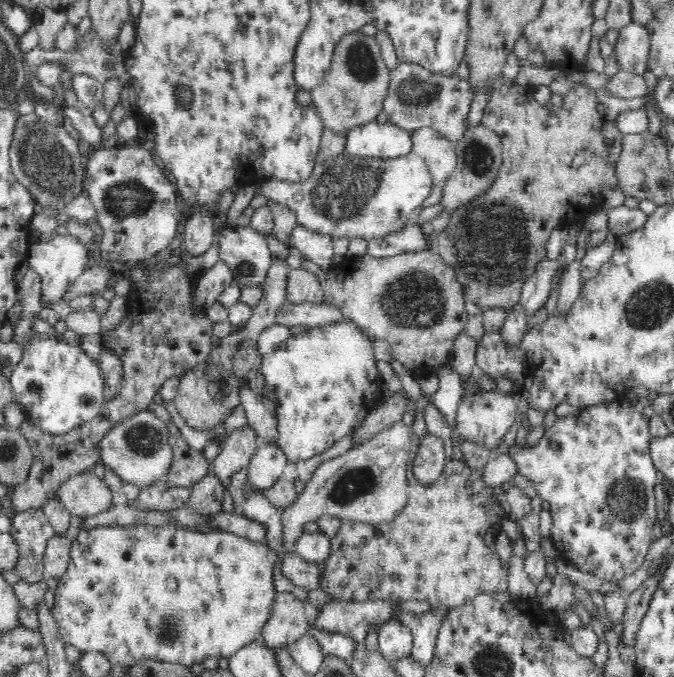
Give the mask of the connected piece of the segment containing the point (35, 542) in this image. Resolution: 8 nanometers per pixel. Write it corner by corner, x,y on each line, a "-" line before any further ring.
41,508
20,510
11,522
12,536
20,545
20,560
16,569
22,580
34,584
46,577
42,556
46,540
55,534
55,527

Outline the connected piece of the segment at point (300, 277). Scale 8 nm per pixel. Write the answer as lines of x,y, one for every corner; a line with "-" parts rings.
302,267
289,268
287,278
287,300
291,303
309,302
317,305
324,302
323,286
317,275

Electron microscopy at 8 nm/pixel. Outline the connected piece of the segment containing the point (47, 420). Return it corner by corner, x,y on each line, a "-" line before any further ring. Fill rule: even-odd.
33,338
23,348
23,357
17,366
8,372
15,399
23,406
30,420
50,434
66,434
69,430
89,422
104,406
104,375
99,360
88,358
79,346
54,338

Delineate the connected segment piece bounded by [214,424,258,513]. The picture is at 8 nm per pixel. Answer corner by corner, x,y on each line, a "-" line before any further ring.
248,424
234,429
224,438
221,453
215,459
215,470
224,487
224,504
222,510
226,513
234,513
232,506
232,498
226,490
228,484
228,474
232,474
234,470
249,468
252,457
257,448
257,432

